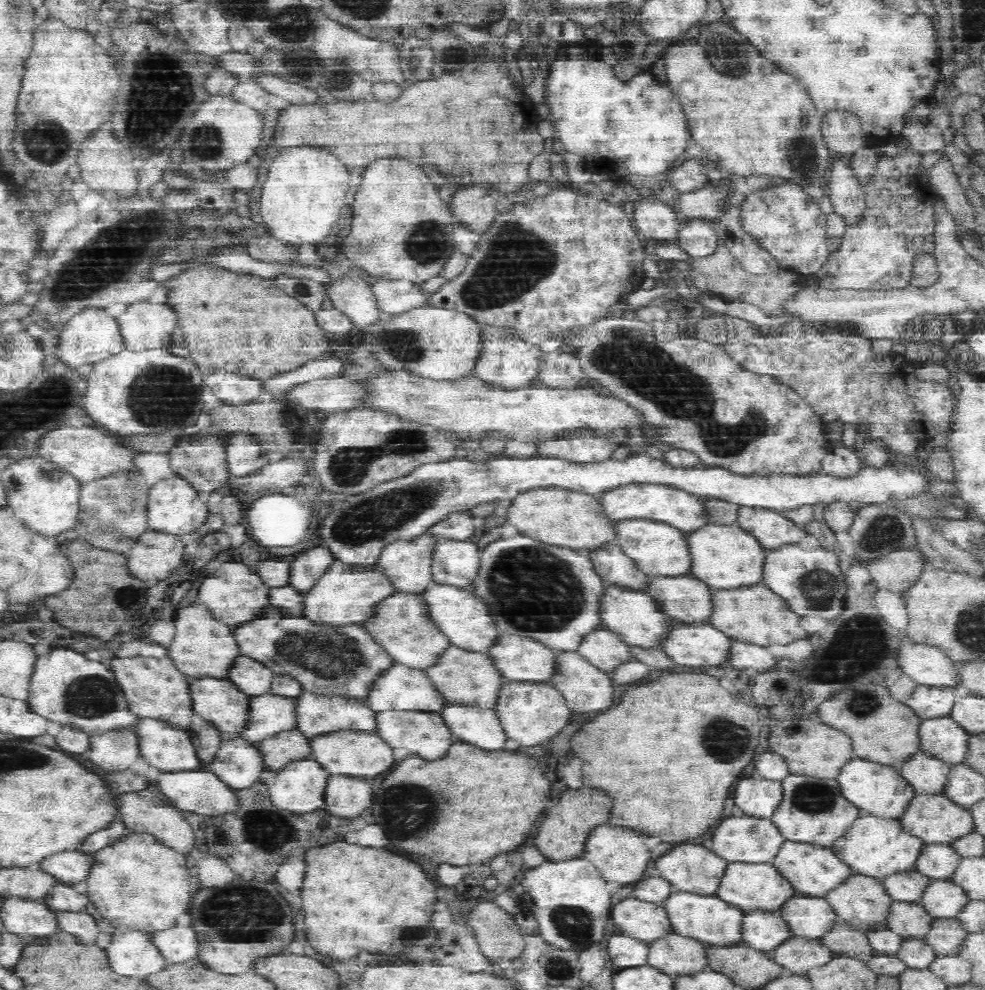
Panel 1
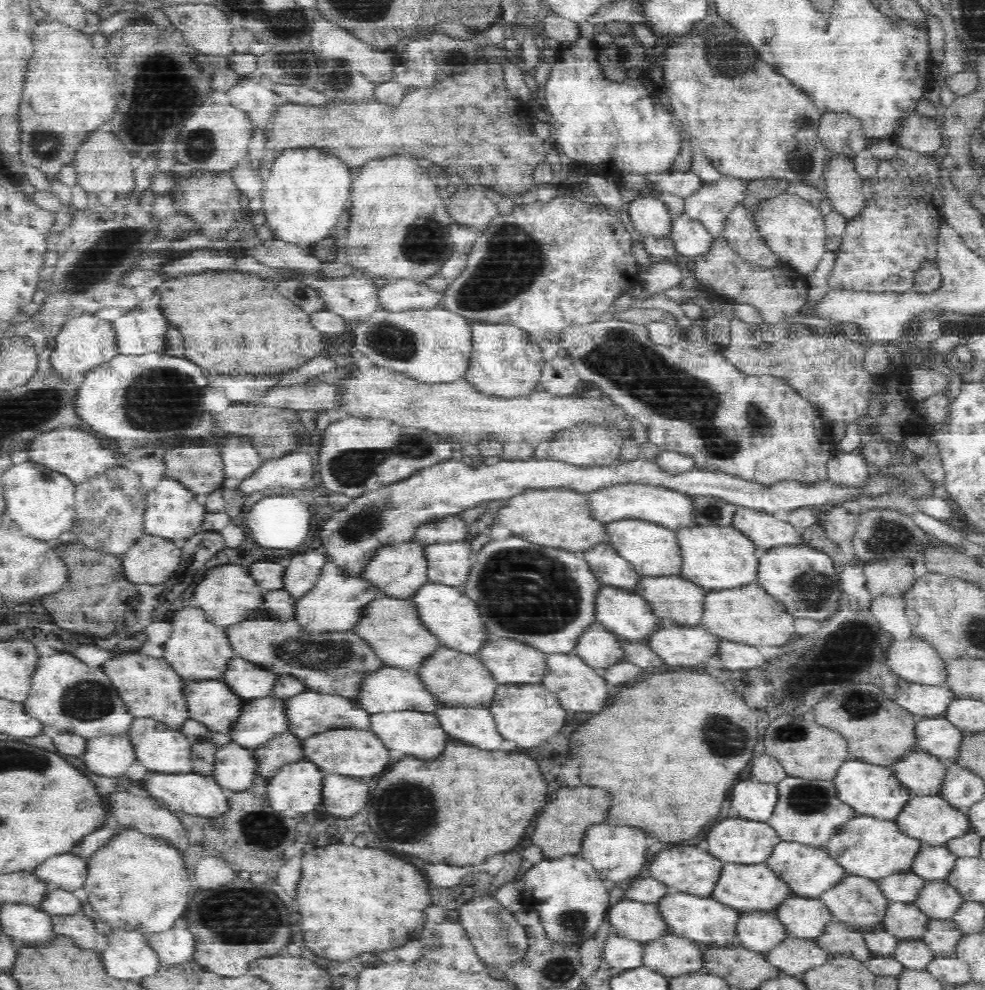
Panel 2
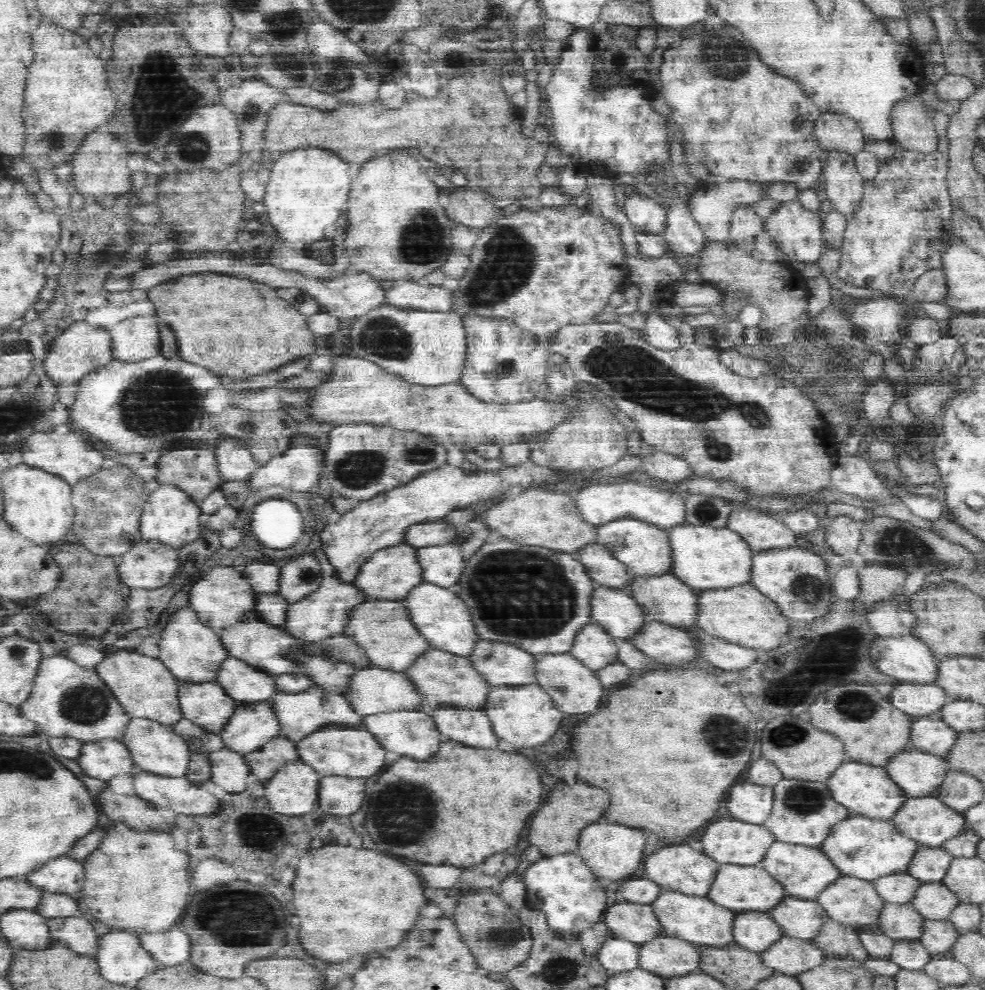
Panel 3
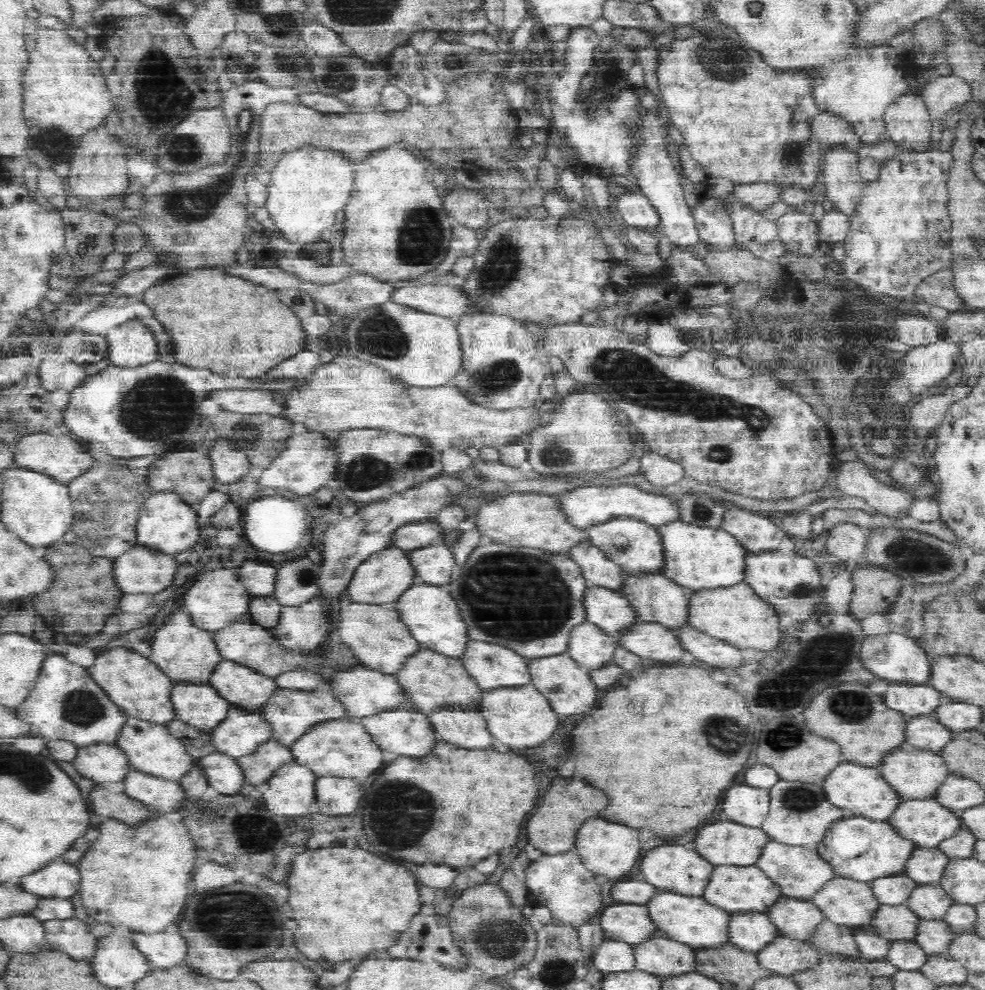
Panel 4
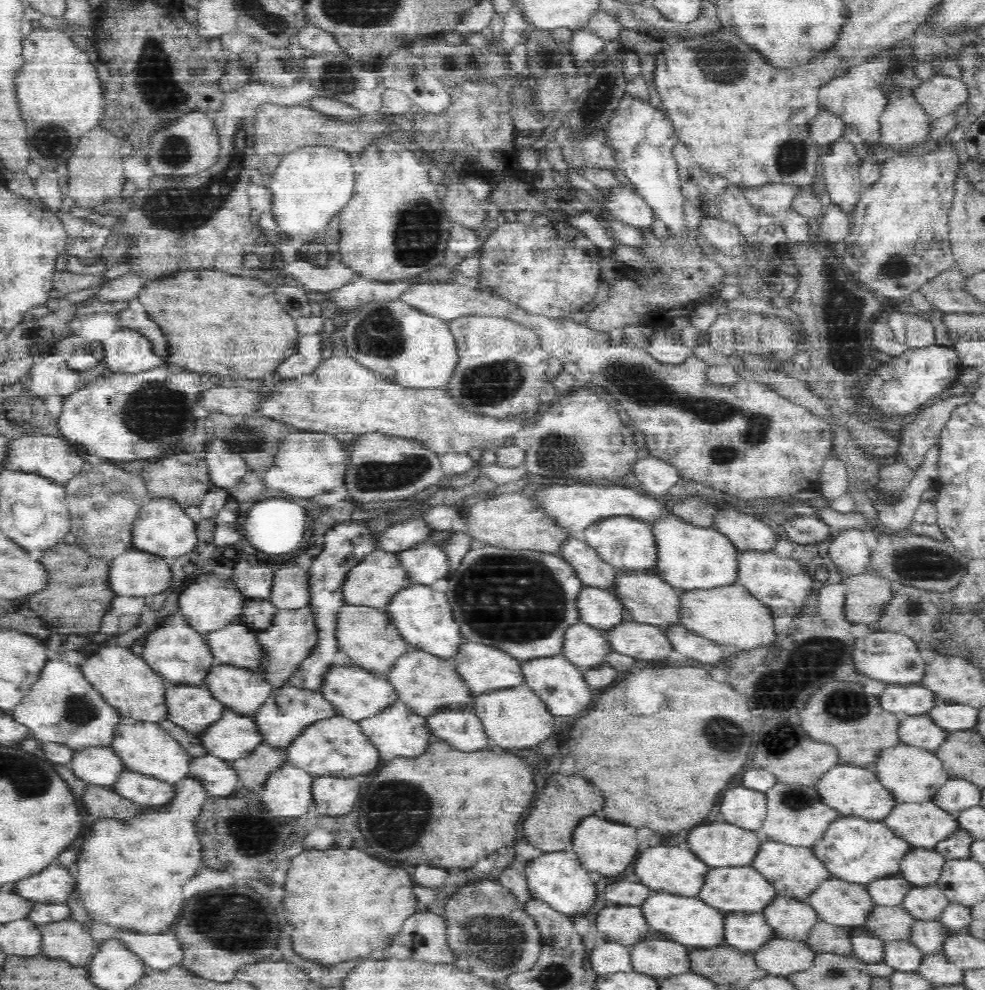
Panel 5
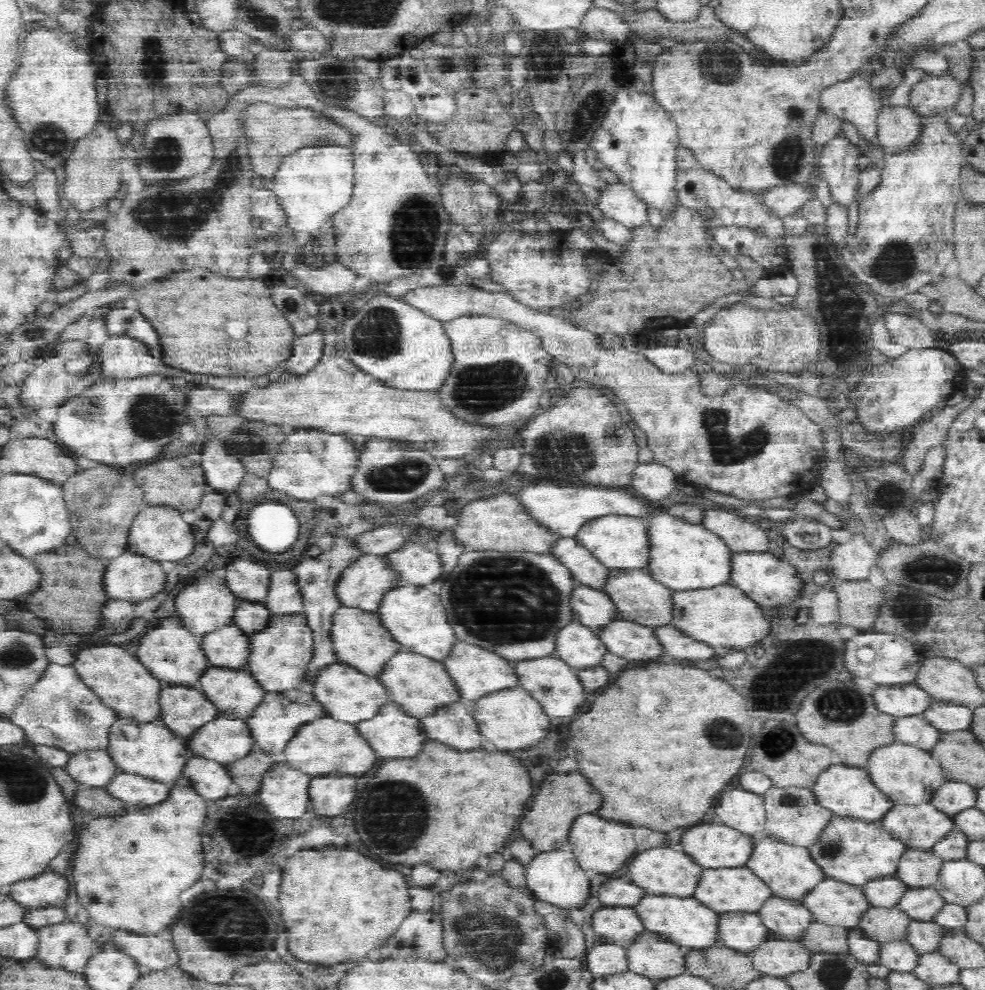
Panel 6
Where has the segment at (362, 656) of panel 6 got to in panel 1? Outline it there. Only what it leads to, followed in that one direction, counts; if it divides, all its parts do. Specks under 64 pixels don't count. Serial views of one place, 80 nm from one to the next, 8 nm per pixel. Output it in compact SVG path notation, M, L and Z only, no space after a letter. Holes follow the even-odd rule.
M424 591L397 592L384 603L372 619L364 622L369 631L376 636L377 641L388 649L389 653L400 664L412 668L429 669L445 654L445 650L452 645L450 637L441 625L432 617L432 608L425 599Z

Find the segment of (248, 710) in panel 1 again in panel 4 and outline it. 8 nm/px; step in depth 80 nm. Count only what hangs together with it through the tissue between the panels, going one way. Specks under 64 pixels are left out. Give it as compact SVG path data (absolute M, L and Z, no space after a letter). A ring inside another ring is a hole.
M179 682L173 690L176 719L204 732L220 726L234 706L210 682Z

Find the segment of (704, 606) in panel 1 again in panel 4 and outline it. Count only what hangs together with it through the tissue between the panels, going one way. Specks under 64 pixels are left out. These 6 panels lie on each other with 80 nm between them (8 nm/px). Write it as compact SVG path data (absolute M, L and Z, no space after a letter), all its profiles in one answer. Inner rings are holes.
M662 572L649 575L629 576L621 586L620 591L625 593L630 604L634 605L639 618L646 622L658 622L668 628L680 628L689 621L690 591L676 580L664 575Z

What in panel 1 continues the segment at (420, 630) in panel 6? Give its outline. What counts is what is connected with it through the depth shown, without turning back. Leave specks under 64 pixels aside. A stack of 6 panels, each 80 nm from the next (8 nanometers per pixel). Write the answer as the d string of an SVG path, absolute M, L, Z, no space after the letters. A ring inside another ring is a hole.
M435 584L424 590L424 593L432 608L433 619L437 620L450 637L452 645L480 652L488 651L497 643L500 630L496 620L490 616L490 606L484 602L484 598L472 594L468 589L452 588L448 585Z

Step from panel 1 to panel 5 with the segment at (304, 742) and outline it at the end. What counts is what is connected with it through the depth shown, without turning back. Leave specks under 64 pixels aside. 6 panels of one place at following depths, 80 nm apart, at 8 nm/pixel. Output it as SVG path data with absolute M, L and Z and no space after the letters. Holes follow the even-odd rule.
M264 742L258 745L249 756L232 762L238 771L239 779L246 789L259 791L262 784L277 768L288 762L287 749L270 746Z

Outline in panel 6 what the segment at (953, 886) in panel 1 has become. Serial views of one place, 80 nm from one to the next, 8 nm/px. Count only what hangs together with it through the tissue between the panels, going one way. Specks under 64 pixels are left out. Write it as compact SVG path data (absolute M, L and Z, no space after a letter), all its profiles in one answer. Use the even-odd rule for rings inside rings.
M934 885L909 887L897 907L919 921L932 921L947 902Z

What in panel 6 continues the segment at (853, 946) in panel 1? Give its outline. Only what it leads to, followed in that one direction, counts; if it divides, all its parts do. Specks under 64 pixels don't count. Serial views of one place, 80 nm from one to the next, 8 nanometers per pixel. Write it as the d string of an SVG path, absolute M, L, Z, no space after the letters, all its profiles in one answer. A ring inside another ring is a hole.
M814 921L800 941L813 954L848 953L848 939L852 931L850 927Z

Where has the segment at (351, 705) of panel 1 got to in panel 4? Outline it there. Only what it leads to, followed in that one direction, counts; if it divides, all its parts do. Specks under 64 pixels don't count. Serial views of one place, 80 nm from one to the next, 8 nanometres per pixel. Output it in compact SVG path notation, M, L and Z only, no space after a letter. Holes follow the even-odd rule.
M324 682L310 691L290 691L277 688L273 696L270 696L269 700L263 705L263 708L265 708L266 720L270 721L273 726L271 740L288 745L293 745L302 735L319 724L338 720L351 720L351 722L358 720L351 716L340 698L334 695L330 684Z

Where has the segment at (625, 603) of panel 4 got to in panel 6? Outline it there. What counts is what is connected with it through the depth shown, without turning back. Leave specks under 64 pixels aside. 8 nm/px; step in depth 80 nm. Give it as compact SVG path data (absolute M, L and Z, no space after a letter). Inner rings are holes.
M578 584L571 605L576 613L575 620L584 626L598 629L618 620L619 608L603 589Z

